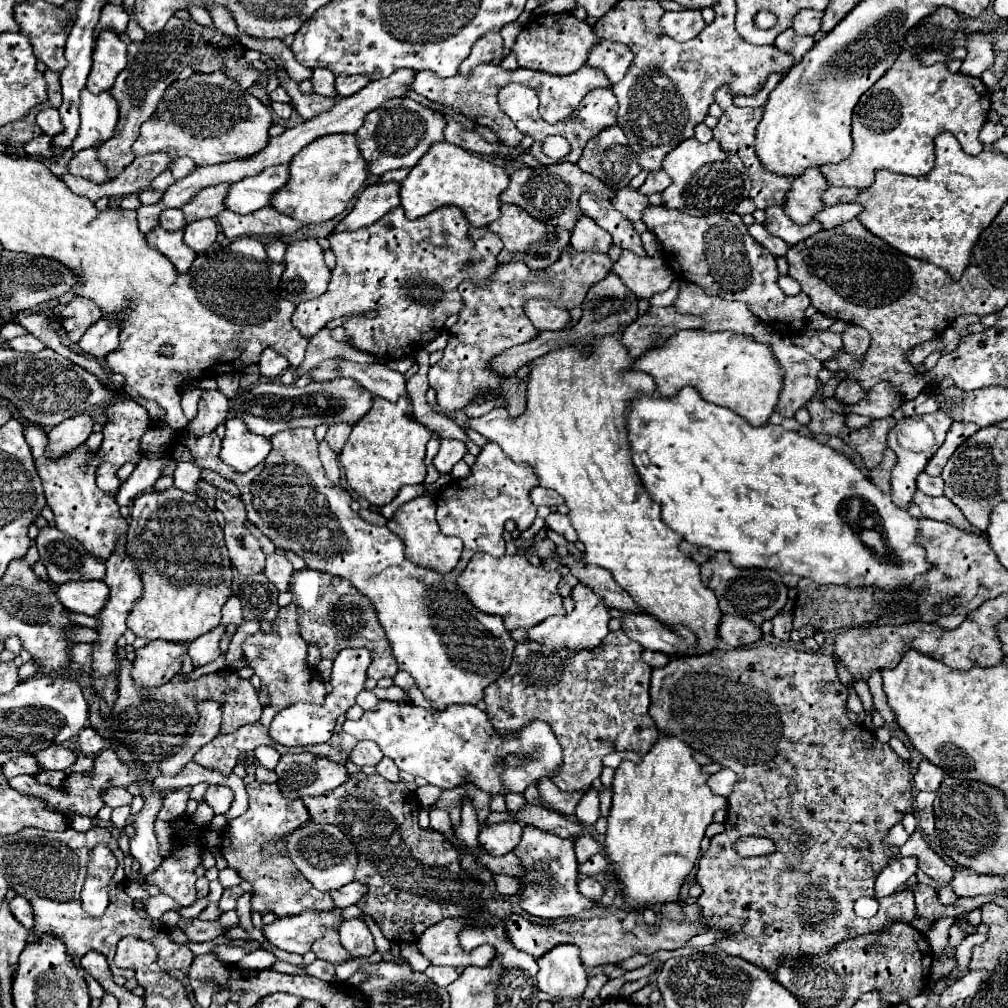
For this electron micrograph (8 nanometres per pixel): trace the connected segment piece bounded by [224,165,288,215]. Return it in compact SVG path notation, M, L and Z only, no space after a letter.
M288 165L268 167L256 177L246 177L238 183L232 183L224 197L224 207L228 211L248 215L256 209L270 205L272 193L282 189L286 181L288 181Z

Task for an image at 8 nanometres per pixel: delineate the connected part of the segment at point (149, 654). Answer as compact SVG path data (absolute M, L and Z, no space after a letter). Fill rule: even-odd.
M152 641L136 651L132 679L136 687L150 689L168 683L180 671L180 655L186 653L186 643Z

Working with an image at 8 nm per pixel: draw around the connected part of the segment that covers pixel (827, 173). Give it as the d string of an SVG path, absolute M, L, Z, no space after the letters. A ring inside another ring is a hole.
M902 51L890 71L884 73L858 101L852 117L852 137L854 151L850 157L836 165L822 165L820 171L830 185L836 187L856 187L868 189L872 185L874 171L888 169L902 175L926 175L934 163L934 137L942 131L950 131L962 145L968 155L978 155L984 151L984 145L978 141L978 133L988 119L990 111L990 91L982 89L982 81L976 77L968 77L962 73L950 73L944 63L936 63L930 67L920 65L910 51Z

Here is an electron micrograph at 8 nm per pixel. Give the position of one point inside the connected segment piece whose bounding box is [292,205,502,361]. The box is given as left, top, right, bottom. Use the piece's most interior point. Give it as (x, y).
(406, 273)

